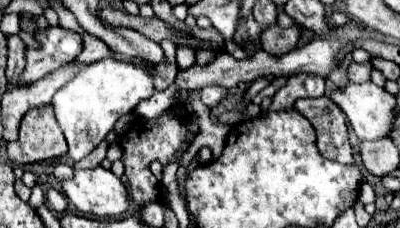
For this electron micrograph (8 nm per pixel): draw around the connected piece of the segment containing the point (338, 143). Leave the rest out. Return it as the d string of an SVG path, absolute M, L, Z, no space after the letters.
M327 96L299 98L295 110L301 112L315 128L317 147L325 159L353 164L353 150L349 141L346 116Z

